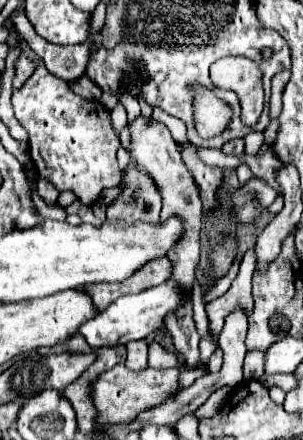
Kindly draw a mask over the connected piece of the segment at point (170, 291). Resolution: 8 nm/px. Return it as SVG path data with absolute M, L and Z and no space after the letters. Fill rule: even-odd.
M166 282L166 284L160 284L160 286L148 288L146 292L140 292L140 294L120 296L106 310L98 312L92 320L84 322L80 326L80 334L86 338L90 348L104 348L104 346L128 344L132 340L142 340L148 334L156 332L162 326L162 322L166 318L166 312L174 312L174 308L178 308L178 304L184 298L186 296L182 296L182 290L174 282Z

